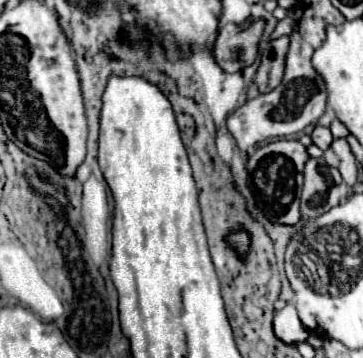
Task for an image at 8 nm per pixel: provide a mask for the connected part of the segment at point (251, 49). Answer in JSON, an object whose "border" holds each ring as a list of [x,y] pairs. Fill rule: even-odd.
{"border":[[[263,22],[227,24],[219,30],[215,40],[215,62],[225,72],[241,72],[257,56],[257,44],[263,34]]]}

